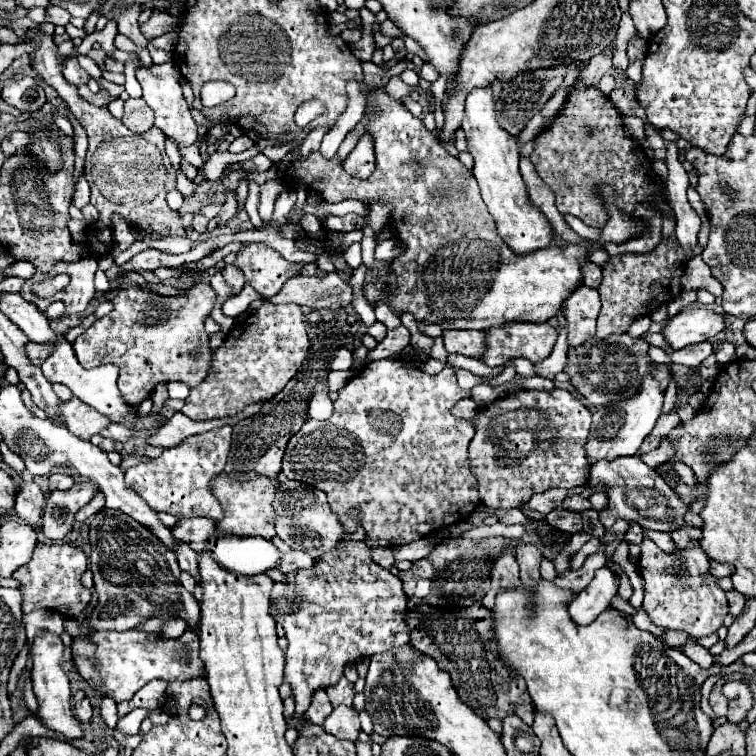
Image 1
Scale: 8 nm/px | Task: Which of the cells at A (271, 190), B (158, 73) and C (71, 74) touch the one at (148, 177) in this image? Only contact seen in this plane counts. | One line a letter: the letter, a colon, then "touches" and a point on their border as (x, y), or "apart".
A: apart
B: touches (161, 130)
C: touches (63, 74)

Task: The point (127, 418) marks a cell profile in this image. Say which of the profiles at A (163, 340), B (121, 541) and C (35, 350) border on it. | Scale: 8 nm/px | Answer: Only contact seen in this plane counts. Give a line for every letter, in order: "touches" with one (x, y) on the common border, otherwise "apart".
A: touches (102, 365)
B: apart
C: touches (47, 356)

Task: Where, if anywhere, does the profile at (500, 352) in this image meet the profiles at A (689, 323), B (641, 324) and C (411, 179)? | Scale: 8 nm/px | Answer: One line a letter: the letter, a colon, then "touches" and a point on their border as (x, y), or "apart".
A: apart
B: apart
C: touches (517, 321)

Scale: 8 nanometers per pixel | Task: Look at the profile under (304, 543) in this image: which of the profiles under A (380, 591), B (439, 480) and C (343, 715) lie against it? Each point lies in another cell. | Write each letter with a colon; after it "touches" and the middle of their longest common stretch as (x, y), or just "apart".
A: touches (328, 551)
B: touches (325, 495)
C: apart

